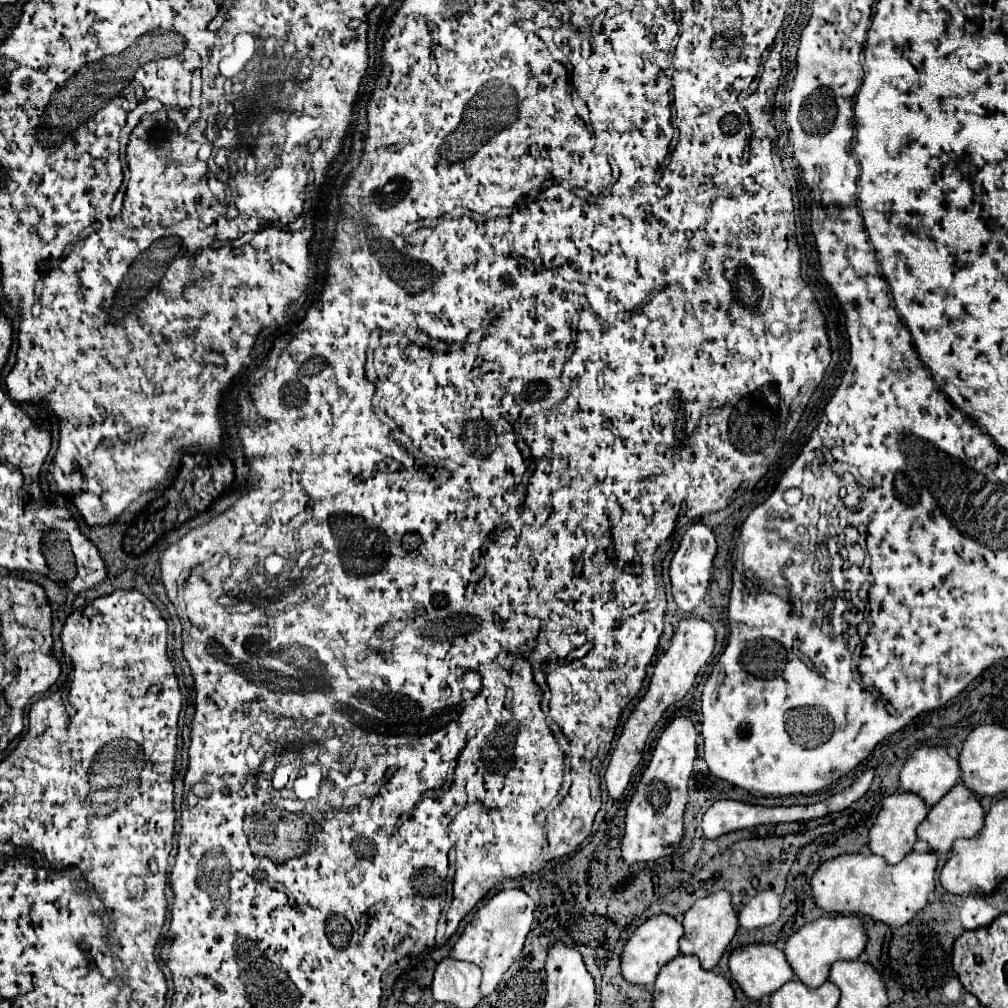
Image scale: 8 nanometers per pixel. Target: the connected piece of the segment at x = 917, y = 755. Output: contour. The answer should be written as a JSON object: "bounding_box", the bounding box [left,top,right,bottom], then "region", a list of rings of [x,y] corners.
{"bounding_box":[899,747,961,807],"region":[[[921,747],[909,757],[899,779],[903,791],[923,797],[933,807],[961,781],[961,769],[945,747]]]}

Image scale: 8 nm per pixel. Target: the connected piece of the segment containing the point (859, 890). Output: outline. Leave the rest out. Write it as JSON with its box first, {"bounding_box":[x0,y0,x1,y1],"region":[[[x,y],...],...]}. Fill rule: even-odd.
{"bounding_box":[811,851,937,927],"region":[[[911,851],[901,863],[889,865],[877,855],[841,855],[825,861],[811,879],[815,903],[823,911],[869,915],[889,927],[909,923],[927,905],[937,883],[937,855]]]}

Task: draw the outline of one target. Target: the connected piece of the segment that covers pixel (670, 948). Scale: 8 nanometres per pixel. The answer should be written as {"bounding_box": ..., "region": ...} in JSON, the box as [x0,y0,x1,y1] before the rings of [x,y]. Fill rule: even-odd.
{"bounding_box":[621,915,683,985],"region":[[[655,915],[651,919],[647,919],[643,925],[639,925],[635,929],[635,933],[629,937],[625,951],[621,955],[621,973],[629,983],[635,985],[653,985],[657,973],[661,971],[661,967],[675,959],[677,955],[681,955],[679,951],[679,939],[683,937],[683,925],[671,917],[671,915]]]}

